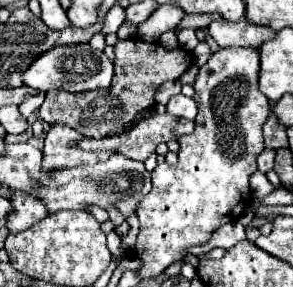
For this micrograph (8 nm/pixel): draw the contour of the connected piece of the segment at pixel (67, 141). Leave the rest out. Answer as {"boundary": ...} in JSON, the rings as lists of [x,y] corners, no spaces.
{"boundary":[[[52,125],[44,139],[44,171],[56,171],[76,165],[96,165],[106,161],[114,151],[84,151],[78,149],[78,141],[82,141],[82,133],[70,129],[68,125]]]}

